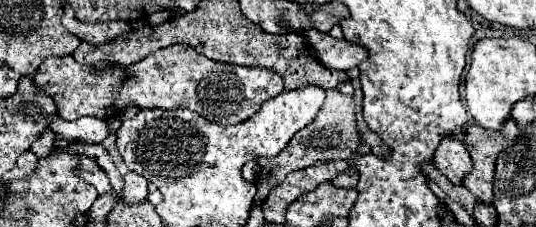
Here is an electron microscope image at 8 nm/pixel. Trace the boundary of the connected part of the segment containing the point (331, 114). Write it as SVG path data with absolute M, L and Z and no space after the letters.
M328 89L326 91L326 99L324 105L320 107L320 113L316 115L314 123L310 123L302 131L298 131L298 135L294 135L294 139L290 139L290 143L274 157L262 157L258 159L260 165L260 173L258 173L258 195L256 201L266 199L266 195L270 193L272 187L280 185L288 173L292 171L300 171L304 167L310 165L320 165L320 163L330 163L330 161L350 161L360 145L360 133L356 127L356 113L354 113L354 99L350 95L342 95L336 89Z

